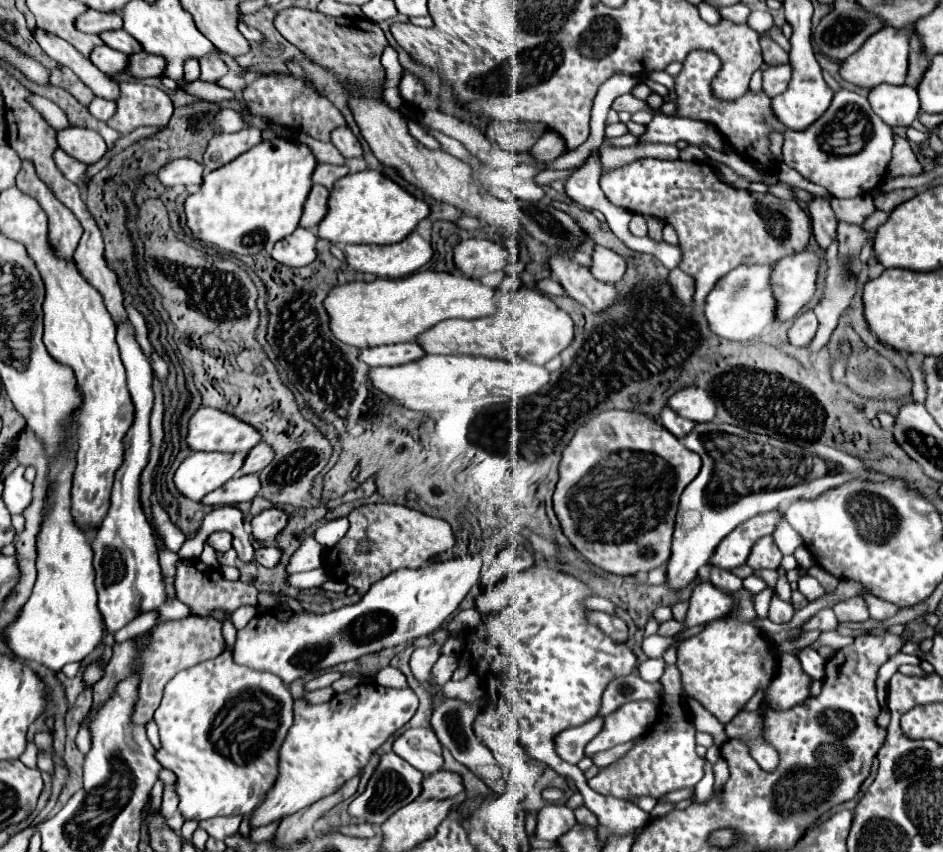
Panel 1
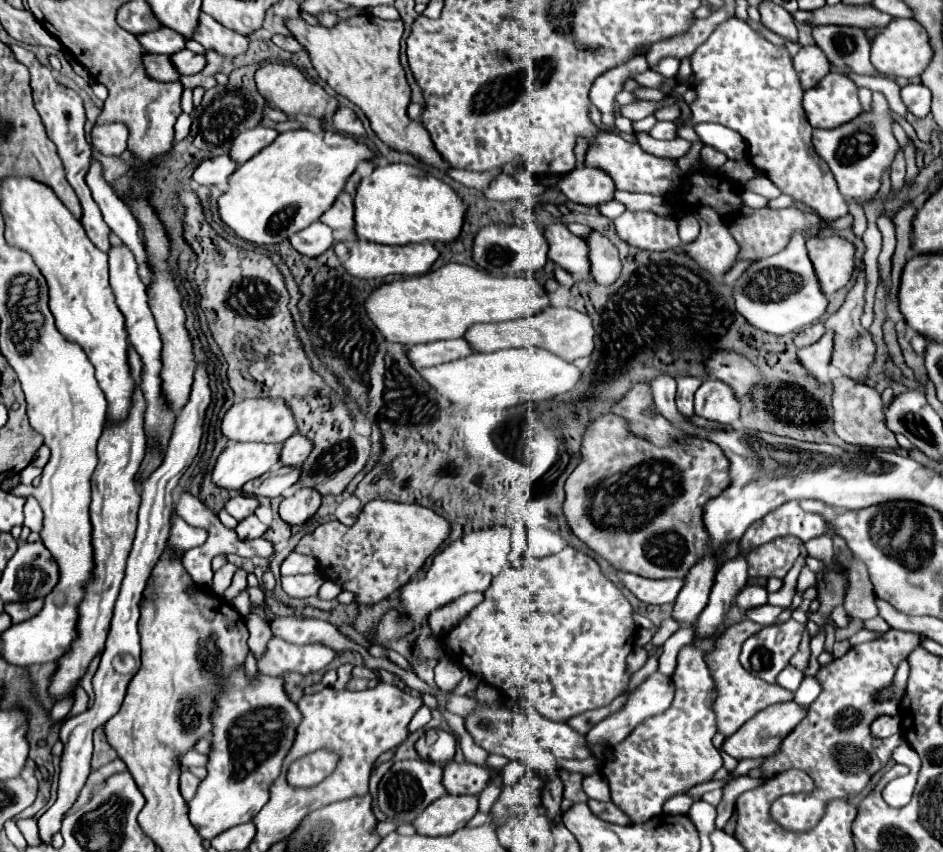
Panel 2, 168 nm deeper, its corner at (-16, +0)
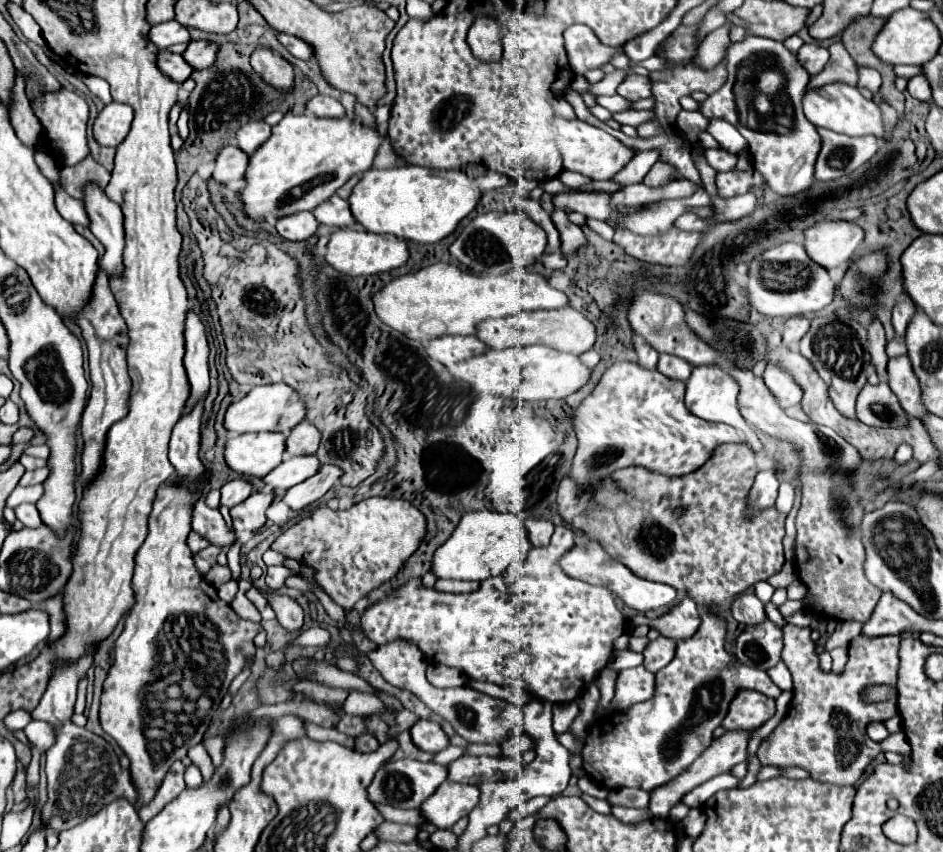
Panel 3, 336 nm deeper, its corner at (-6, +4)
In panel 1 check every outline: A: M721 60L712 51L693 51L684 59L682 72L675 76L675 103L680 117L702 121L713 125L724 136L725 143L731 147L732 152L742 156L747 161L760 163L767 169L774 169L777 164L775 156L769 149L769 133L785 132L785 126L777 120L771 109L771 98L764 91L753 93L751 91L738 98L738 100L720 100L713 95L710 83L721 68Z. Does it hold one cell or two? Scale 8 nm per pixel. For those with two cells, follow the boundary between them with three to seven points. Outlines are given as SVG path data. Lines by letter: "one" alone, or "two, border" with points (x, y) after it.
A: one

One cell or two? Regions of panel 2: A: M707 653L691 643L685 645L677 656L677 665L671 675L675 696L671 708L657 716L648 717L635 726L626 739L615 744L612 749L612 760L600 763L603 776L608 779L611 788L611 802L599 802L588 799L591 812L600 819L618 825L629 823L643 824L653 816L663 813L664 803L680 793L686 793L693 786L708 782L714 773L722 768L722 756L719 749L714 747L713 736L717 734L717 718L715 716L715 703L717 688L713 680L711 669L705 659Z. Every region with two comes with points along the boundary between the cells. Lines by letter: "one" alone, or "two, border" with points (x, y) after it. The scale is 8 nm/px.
A: two, border (611, 802), (619, 807), (631, 822)

